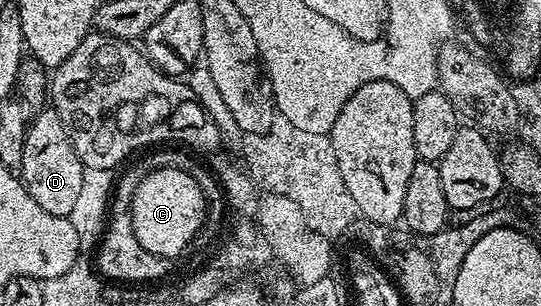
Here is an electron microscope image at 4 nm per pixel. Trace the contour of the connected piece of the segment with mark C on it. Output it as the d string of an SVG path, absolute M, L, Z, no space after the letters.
M159 167L149 174L144 181L139 185L139 189L133 198L133 212L131 213L131 221L135 225L135 237L139 237L139 245L143 245L143 249L147 249L147 253L155 253L160 259L170 261L176 260L176 255L181 255L189 247L189 242L197 235L197 230L201 227L201 222L205 219L205 195L201 192L201 187L197 184L198 176L192 171L184 171L178 167Z

